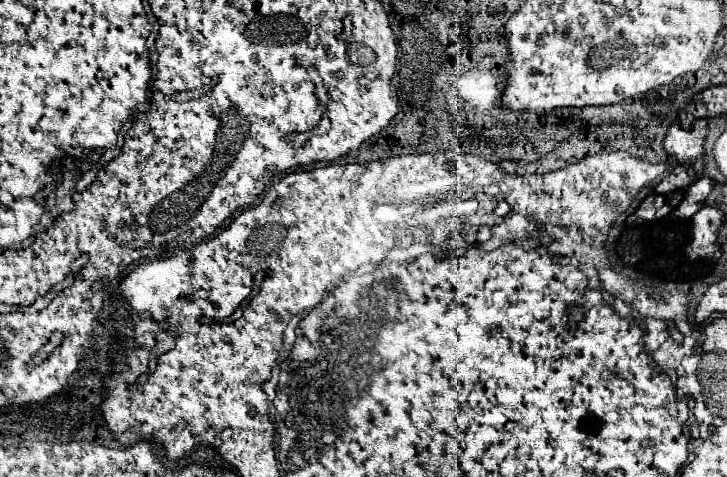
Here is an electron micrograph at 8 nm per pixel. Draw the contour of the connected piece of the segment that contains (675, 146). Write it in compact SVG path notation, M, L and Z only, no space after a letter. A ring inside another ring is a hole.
M676 121L668 127L664 137L664 151L666 155L674 157L680 165L696 163L702 159L702 143L706 137L706 121L694 121L688 129L682 129L682 125Z

